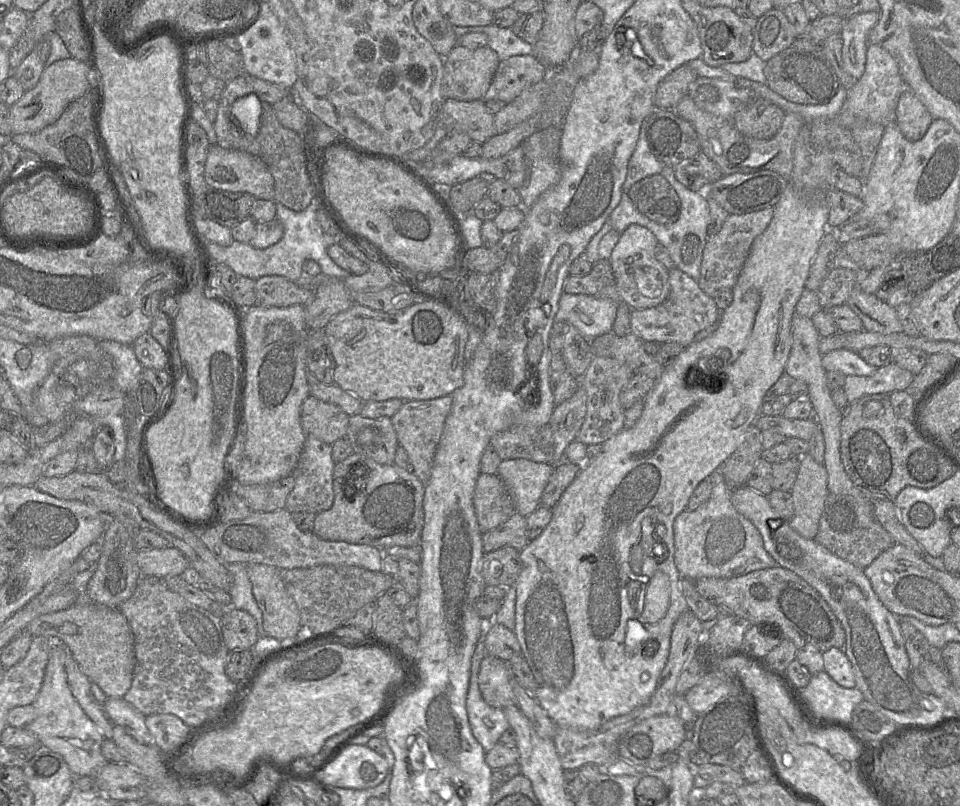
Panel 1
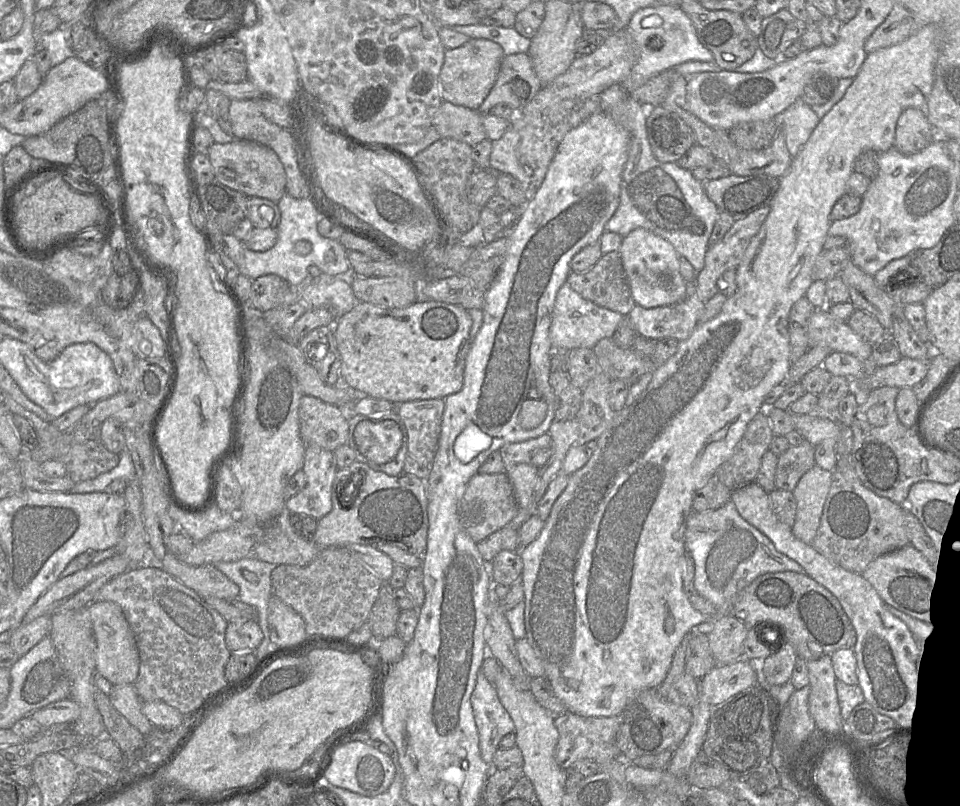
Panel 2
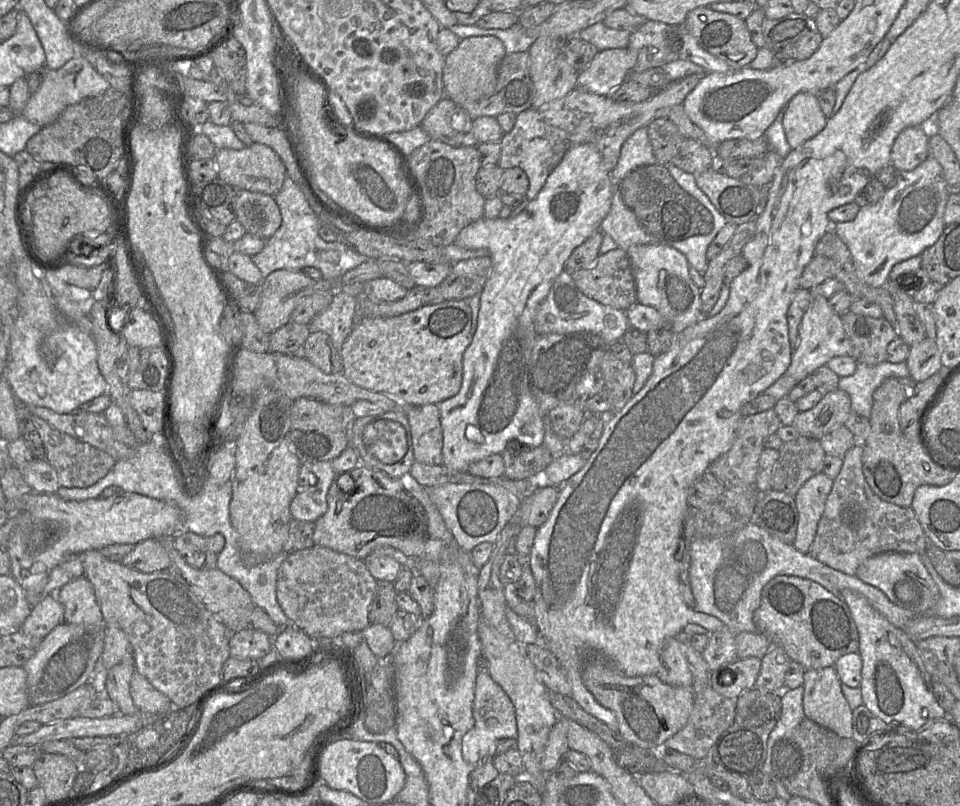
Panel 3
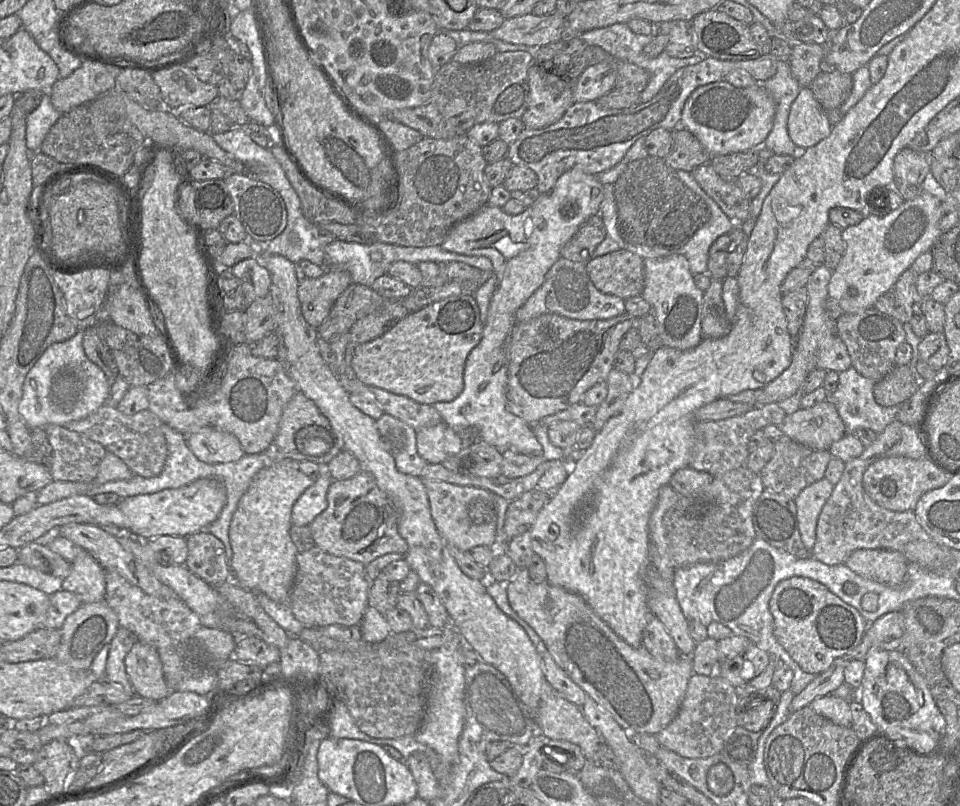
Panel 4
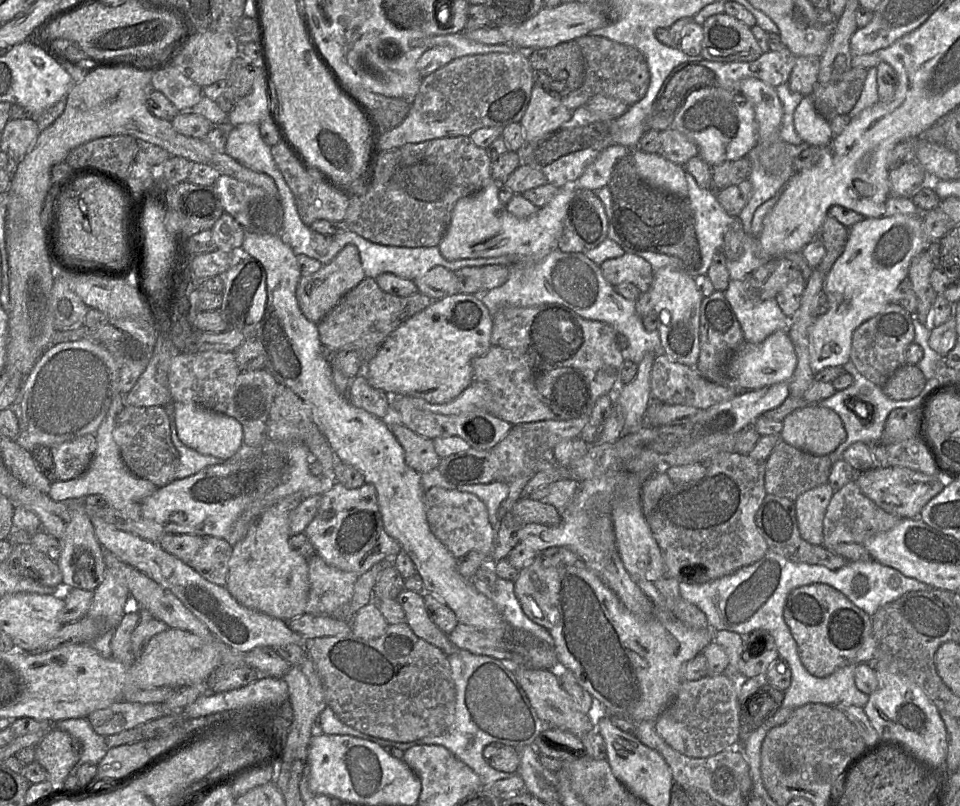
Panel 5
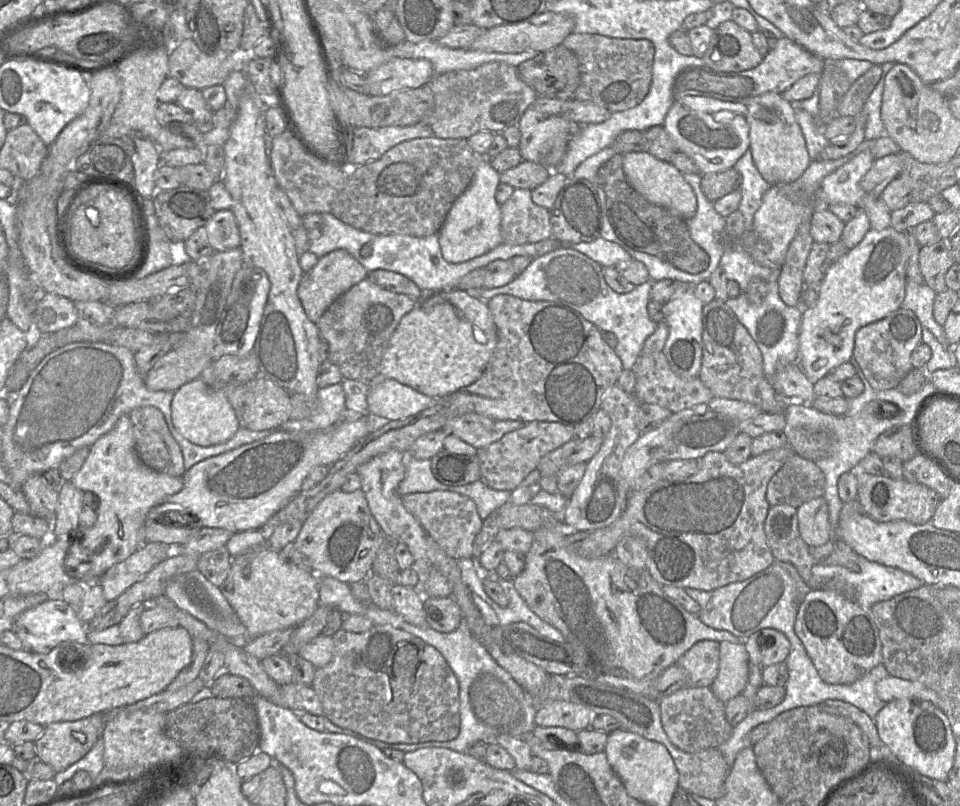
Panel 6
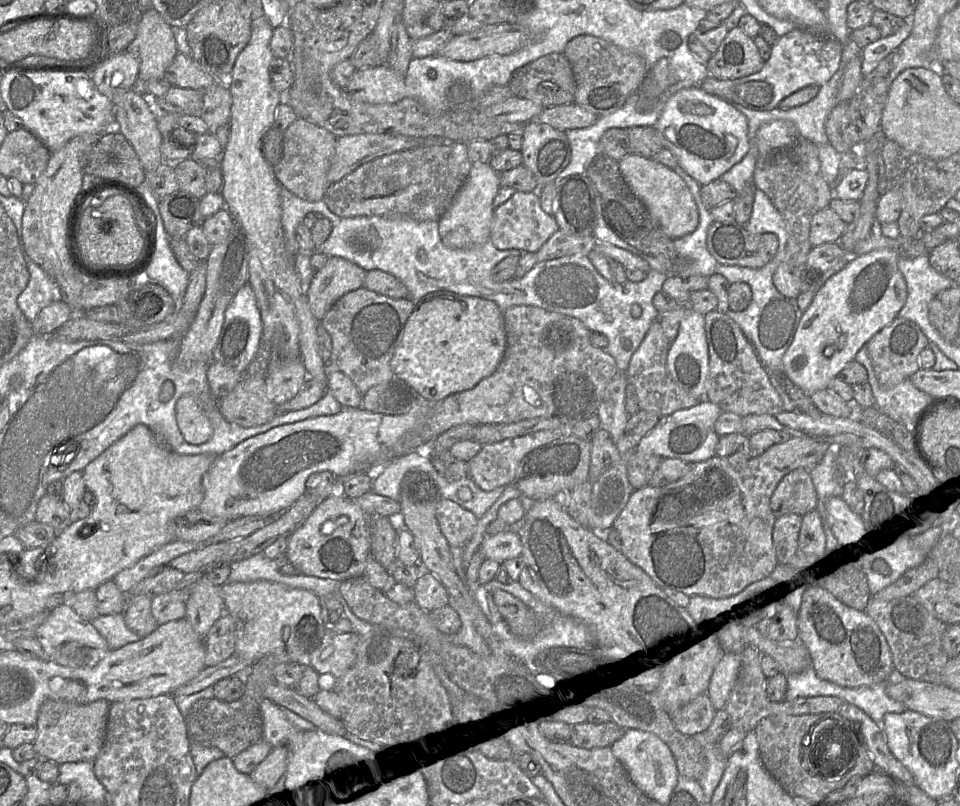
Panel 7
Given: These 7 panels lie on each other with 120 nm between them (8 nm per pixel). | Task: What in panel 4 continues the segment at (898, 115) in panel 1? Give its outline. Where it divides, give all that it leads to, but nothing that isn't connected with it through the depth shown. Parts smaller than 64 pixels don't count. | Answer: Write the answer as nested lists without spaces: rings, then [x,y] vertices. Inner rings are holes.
[[[904,147],[894,158],[894,177],[915,186],[922,186],[926,175],[930,172],[929,154],[916,152]]]

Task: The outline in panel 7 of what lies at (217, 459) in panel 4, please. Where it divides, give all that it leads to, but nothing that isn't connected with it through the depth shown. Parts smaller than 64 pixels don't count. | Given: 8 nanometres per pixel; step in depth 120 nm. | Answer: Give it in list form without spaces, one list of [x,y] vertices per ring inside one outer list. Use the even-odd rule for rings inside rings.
[[[189,395],[181,397],[175,412],[178,427],[187,442],[198,445],[211,439],[213,427],[197,398]]]

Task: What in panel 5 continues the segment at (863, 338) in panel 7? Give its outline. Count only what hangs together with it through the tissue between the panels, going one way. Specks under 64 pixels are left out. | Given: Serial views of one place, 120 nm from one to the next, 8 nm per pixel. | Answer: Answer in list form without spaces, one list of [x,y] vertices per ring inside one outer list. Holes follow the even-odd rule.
[[[920,212],[918,213],[918,215],[895,215],[895,216],[890,216],[890,217],[881,217],[881,218],[865,218],[862,221],[854,224],[853,226],[851,226],[848,229],[848,237],[847,237],[847,241],[846,241],[846,243],[844,245],[843,252],[839,256],[839,258],[834,262],[834,264],[832,265],[831,269],[829,270],[829,272],[827,273],[827,275],[825,276],[824,281],[823,281],[823,293],[826,295],[827,300],[828,300],[828,310],[827,310],[827,312],[825,314],[818,315],[816,320],[815,320],[815,322],[814,322],[814,324],[810,328],[810,333],[809,333],[810,367],[811,367],[811,370],[812,370],[812,372],[814,374],[817,374],[818,372],[822,371],[823,369],[825,369],[827,367],[831,367],[831,366],[844,366],[850,360],[851,345],[852,345],[852,335],[853,335],[853,332],[855,331],[855,329],[858,328],[866,320],[874,317],[875,315],[877,315],[878,313],[883,311],[890,303],[899,303],[899,286],[900,286],[900,283],[908,275],[911,260],[917,254],[919,254],[920,252],[924,251],[931,242],[937,242],[937,241],[928,241],[928,239],[926,238],[926,235],[923,232],[922,224],[921,224],[921,221],[920,221]]]

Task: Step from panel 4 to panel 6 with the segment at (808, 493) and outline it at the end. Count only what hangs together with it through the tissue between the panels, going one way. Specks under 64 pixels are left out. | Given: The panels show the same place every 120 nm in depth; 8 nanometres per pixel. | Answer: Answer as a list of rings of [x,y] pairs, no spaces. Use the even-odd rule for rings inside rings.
[[[823,496],[809,500],[797,508],[799,533],[809,547],[831,541],[828,504]]]

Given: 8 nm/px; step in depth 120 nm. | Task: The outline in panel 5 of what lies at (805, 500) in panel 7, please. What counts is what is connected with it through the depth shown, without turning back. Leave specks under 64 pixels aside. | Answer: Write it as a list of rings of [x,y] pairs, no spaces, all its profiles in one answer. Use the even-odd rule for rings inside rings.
[[[780,440],[765,461],[766,493],[788,498],[795,502],[804,492],[828,483],[832,465],[829,455],[816,456]]]

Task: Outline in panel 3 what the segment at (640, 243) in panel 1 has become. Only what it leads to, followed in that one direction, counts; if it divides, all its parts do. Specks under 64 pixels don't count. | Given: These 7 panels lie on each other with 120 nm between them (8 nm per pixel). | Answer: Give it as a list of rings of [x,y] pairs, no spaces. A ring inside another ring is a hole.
[[[664,244],[633,245],[626,253],[634,274],[637,302],[654,307],[673,333],[682,332],[703,316],[701,289],[689,276],[689,264],[684,254]]]

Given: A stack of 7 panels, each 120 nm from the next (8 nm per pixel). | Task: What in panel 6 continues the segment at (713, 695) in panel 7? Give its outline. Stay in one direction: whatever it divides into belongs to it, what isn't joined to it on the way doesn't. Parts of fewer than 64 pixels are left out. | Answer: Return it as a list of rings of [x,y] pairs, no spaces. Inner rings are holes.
[[[720,642],[719,671],[710,688],[726,703],[742,693],[749,675],[749,659],[743,643]]]

